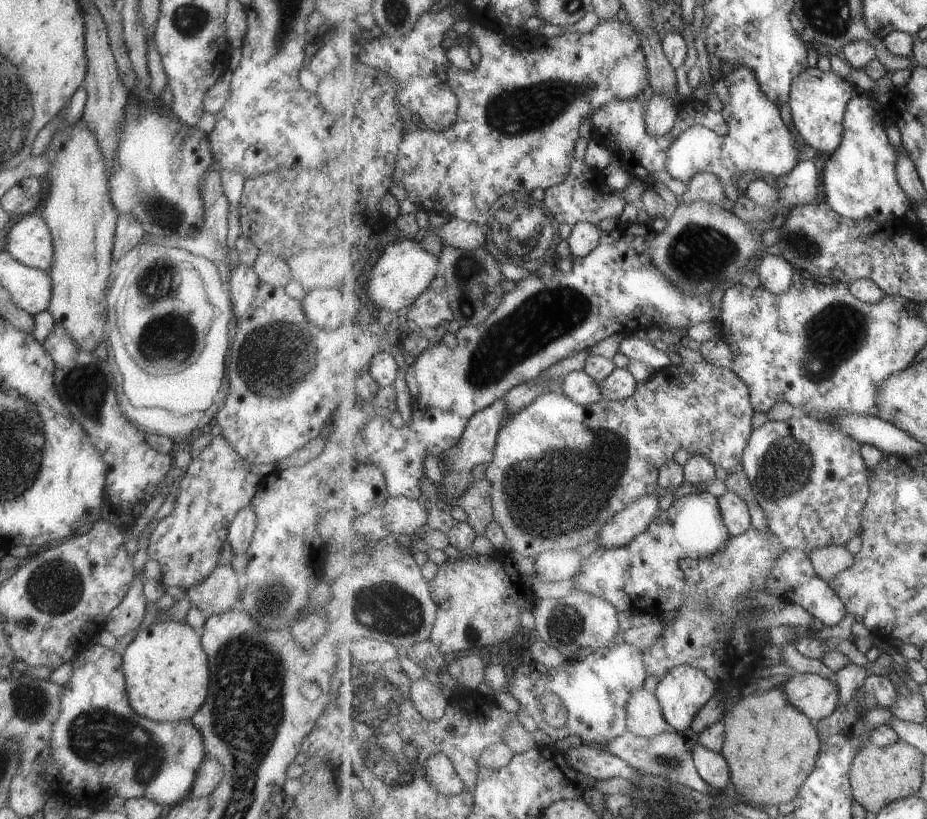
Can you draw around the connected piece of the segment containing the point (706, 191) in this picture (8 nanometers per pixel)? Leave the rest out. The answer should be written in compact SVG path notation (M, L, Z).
M699 172L690 181L682 181L678 178L667 178L669 188L677 194L680 203L693 201L705 201L723 208L730 206L730 199L726 196L726 188L722 180L712 172Z

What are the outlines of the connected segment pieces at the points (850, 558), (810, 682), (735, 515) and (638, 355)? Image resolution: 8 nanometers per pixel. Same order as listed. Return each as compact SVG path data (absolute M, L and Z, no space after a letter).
M843 545L818 547L810 554L817 574L830 583L837 573L847 570L855 562L854 554Z
M793 673L784 683L783 690L791 704L816 724L838 709L839 689L832 680L824 676L815 673Z
M728 490L719 502L731 537L743 534L752 527L750 506L736 492Z
M635 336L622 339L619 351L627 358L644 362L657 371L671 365L671 358L664 351L657 350L653 342L639 340Z

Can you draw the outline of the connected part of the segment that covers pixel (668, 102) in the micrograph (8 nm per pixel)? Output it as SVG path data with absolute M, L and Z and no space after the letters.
M653 94L644 117L647 132L655 137L664 137L674 129L677 120L675 101L664 95Z

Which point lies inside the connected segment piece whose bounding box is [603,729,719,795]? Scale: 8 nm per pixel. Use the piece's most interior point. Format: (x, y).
(666, 755)

